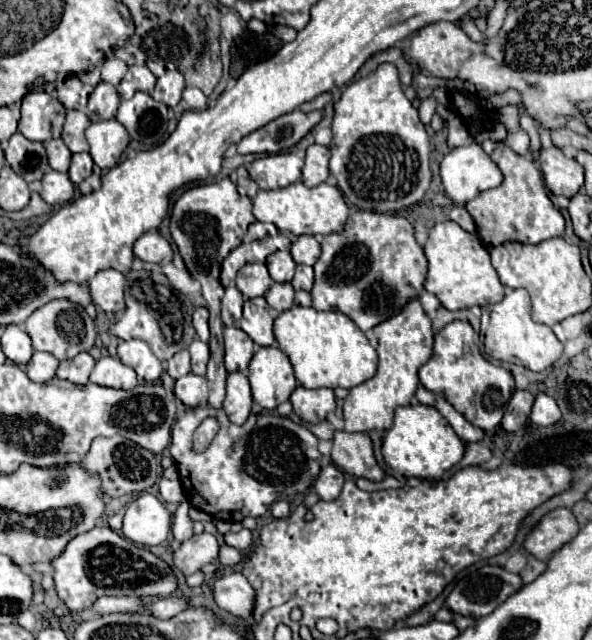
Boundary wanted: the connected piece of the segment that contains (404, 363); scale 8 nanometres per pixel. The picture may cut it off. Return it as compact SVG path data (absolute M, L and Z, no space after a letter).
M410 298L408 304L388 318L386 322L374 326L374 336L378 338L378 372L374 378L354 386L344 400L344 430L346 432L368 432L368 430L388 430L394 422L394 410L398 406L410 404L418 388L418 368L430 358L434 334L432 322L422 310L418 298Z

